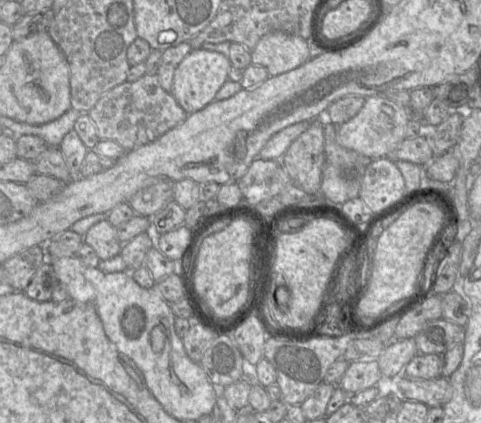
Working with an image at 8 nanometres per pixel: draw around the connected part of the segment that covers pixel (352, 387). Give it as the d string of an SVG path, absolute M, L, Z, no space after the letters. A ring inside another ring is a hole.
M360 360L349 364L337 387L348 395L374 387L382 378L377 360Z

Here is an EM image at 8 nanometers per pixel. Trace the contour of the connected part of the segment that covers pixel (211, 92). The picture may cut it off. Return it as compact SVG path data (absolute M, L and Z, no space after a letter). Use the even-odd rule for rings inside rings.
M203 48L192 49L175 69L171 94L188 115L197 112L215 100L217 92L228 80L228 73L231 65L227 55Z

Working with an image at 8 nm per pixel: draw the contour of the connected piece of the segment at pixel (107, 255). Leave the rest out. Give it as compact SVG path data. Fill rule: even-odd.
M105 219L91 226L83 236L100 260L107 260L120 254L123 244L118 240L116 227Z

